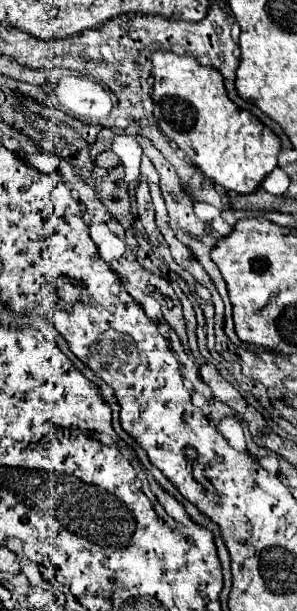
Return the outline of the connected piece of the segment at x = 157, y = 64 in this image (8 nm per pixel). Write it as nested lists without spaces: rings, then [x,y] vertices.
[[[156,51],[152,55],[152,75],[154,117],[158,119],[160,131],[168,139],[174,139],[190,163],[212,183],[240,195],[256,191],[262,179],[276,167],[280,153],[278,137],[254,119],[252,113],[238,109],[226,97],[222,75],[214,67],[200,65],[194,57],[178,57],[172,51]]]

